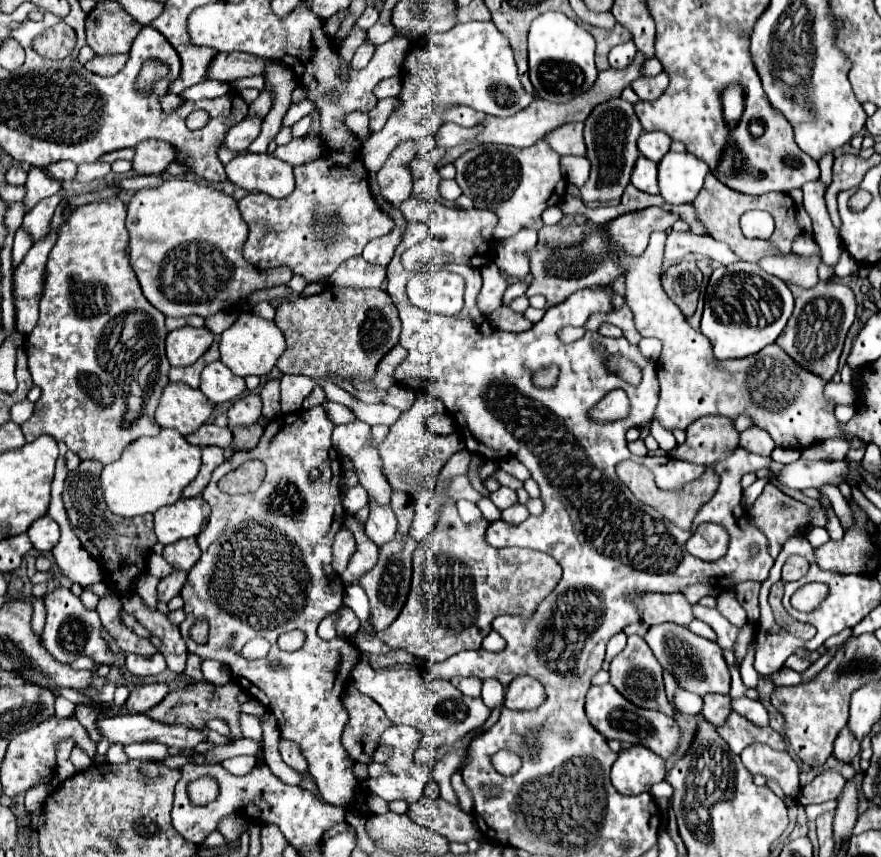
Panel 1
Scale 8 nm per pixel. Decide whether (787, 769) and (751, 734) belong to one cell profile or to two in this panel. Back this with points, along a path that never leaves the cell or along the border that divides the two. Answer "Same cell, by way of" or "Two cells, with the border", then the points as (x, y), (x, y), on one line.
Two cells, with the border (739, 755), (746, 747), (754, 743), (765, 743), (769, 745), (771, 748), (774, 748), (778, 751), (788, 750)

